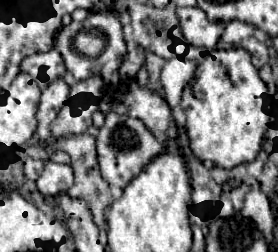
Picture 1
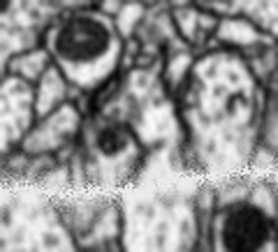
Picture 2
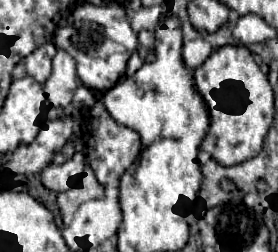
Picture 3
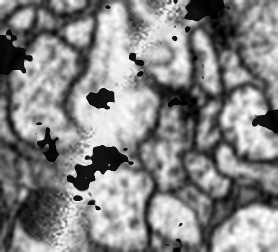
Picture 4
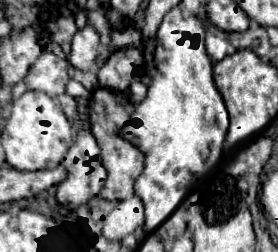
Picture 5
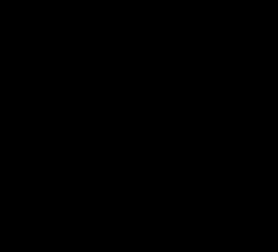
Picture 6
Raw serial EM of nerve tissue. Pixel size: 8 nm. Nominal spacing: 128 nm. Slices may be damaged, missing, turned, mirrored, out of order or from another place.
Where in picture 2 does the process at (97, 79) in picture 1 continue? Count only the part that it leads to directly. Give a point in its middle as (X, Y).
(59, 128)

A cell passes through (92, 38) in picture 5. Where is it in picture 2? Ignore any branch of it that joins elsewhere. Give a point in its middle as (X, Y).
(50, 94)

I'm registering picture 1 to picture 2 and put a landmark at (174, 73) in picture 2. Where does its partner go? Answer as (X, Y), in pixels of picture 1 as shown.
(183, 72)

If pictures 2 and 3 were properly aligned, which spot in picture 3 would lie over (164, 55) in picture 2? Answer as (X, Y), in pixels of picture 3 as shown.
(173, 55)

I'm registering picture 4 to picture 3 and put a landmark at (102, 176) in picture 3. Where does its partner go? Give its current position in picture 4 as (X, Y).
(172, 183)

